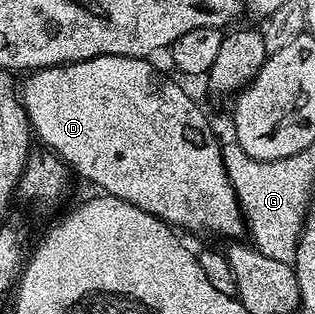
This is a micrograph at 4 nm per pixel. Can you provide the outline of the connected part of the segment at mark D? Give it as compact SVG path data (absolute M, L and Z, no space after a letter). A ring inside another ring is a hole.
M97 56L96 58L81 60L75 64L64 64L57 68L39 68L31 71L23 79L27 79L23 84L21 81L20 95L26 116L30 119L33 135L37 139L39 136L46 143L43 145L55 156L65 161L68 168L72 169L77 175L79 172L84 179L91 180L98 187L95 189L101 190L107 196L115 196L124 202L132 202L132 206L152 214L157 220L163 220L165 224L169 224L183 233L203 232L206 236L241 237L238 235L243 235L247 231L246 221L243 219L243 210L238 204L236 190L233 189L232 182L229 181L229 176L225 170L220 140L217 140L210 133L210 124L206 121L201 106L176 81L169 80L162 72L157 72L150 63L149 59L140 56Z

